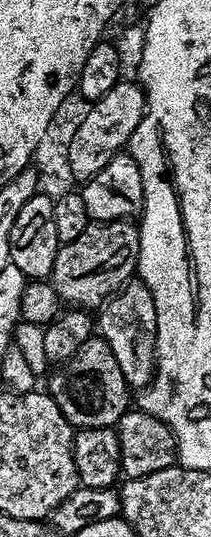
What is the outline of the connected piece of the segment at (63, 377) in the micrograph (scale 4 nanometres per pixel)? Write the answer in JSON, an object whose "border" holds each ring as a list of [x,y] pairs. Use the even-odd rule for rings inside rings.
{"border":[[[92,336],[89,340],[85,340],[85,344],[81,344],[81,348],[77,348],[75,355],[67,362],[62,363],[58,367],[59,370],[55,375],[52,373],[51,387],[49,393],[54,398],[57,408],[61,408],[61,412],[71,421],[72,427],[75,428],[94,428],[96,426],[114,427],[121,420],[121,416],[129,408],[127,402],[133,398],[132,391],[129,389],[125,375],[121,372],[117,360],[113,357],[113,348],[109,348],[109,344],[105,339],[98,336]]]}

